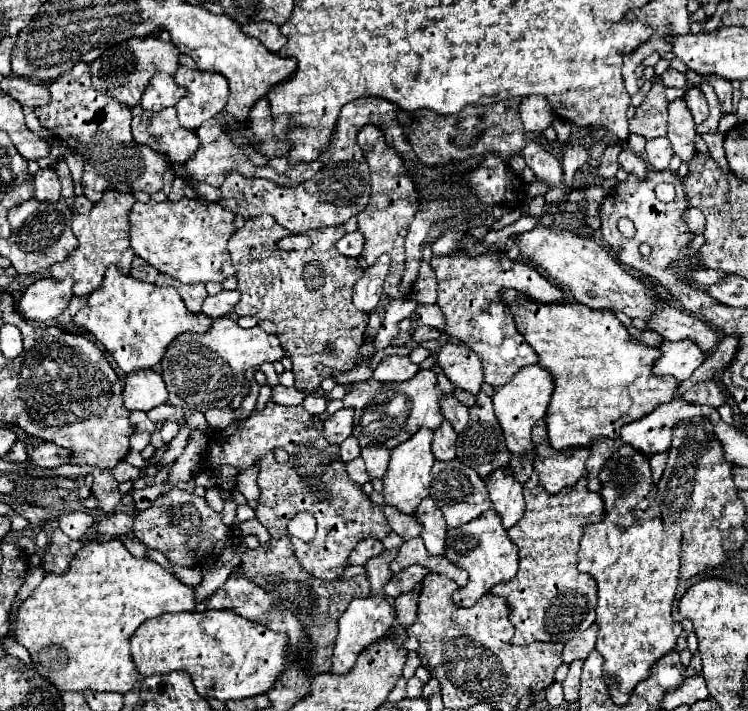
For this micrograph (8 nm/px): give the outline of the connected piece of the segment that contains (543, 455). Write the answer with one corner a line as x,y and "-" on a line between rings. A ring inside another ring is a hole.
540,420
534,424
532,428
532,440
536,440
536,458
534,458
534,470
538,472
540,476
540,484
548,490
548,494
558,494
562,488
570,488
578,482
578,478
586,476
586,470
584,470
584,462
588,458
588,448
566,448
566,450
554,450
550,448
548,444
544,444
546,440
546,422

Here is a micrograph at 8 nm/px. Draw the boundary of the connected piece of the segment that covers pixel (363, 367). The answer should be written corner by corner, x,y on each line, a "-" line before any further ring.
358,364
354,366
352,370
348,372
334,372
332,374
336,378
338,384
354,384
354,382
362,382
362,380
368,380
370,378
370,366
368,364

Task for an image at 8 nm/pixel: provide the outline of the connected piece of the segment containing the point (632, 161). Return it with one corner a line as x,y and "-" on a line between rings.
622,150
620,154
618,154
618,164
630,174
636,174
638,178
644,178
644,174
646,174
646,162
640,158
640,156
636,156
634,152
630,152
630,150

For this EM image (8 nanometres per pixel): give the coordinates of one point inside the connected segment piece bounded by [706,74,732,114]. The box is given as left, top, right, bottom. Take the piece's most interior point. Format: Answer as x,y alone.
723,88

